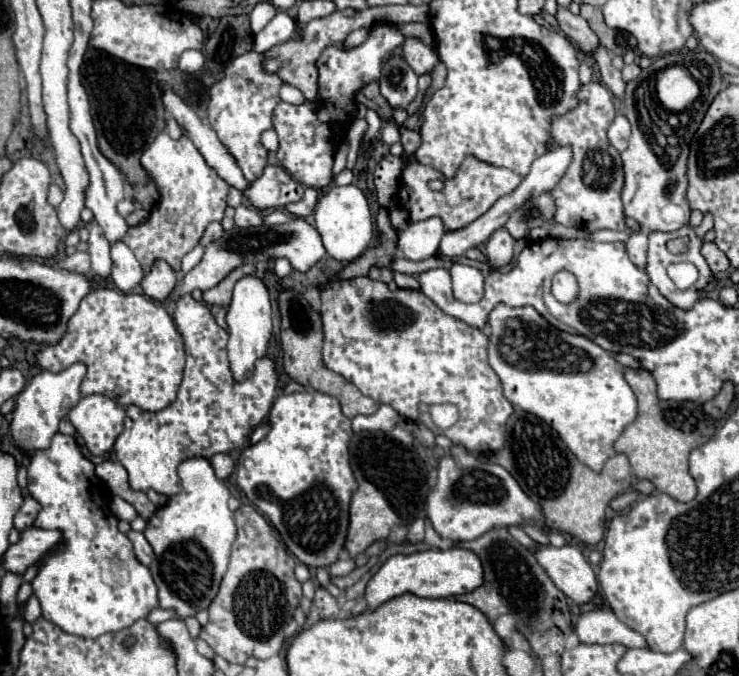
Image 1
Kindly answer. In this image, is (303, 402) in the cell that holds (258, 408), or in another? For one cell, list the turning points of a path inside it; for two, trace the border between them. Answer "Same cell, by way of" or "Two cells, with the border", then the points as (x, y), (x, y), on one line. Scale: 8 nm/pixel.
Two cells, with the border (267, 420), (270, 409), (272, 408), (272, 405), (274, 404), (276, 397)

